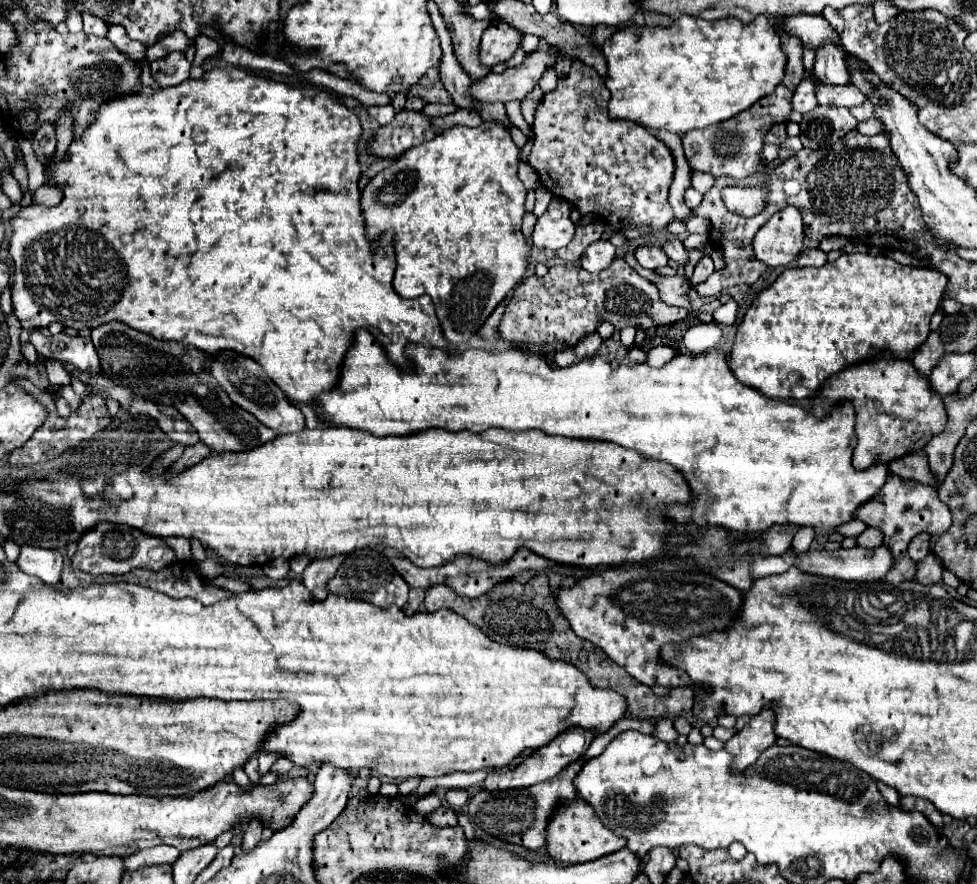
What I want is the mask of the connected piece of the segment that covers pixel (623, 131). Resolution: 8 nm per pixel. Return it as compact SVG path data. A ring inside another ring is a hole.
M574 60L570 74L558 78L556 90L546 94L536 108L532 126L534 148L528 156L528 164L538 174L540 184L554 196L574 204L580 214L602 216L616 232L638 226L650 226L654 234L666 230L666 226L674 220L672 206L668 204L668 188L674 178L674 156L660 138L642 126L612 120L608 116L608 100L610 92L604 86L602 76L582 60Z

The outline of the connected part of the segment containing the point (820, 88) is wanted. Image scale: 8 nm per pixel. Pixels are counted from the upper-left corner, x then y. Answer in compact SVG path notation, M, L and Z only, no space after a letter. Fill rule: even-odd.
M812 70L808 72L808 76L816 84L816 98L818 98L818 104L822 104L822 106L846 106L846 108L852 108L852 106L858 106L858 104L862 104L866 100L866 96L854 84L848 84L848 86L824 84L814 76Z

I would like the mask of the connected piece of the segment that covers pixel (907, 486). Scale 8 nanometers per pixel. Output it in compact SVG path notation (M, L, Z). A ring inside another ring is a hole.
M890 474L884 488L880 488L880 492L876 496L872 496L872 500L868 500L868 504L862 504L858 508L856 518L868 526L878 528L884 534L884 546L888 546L888 550L894 556L892 570L882 578L882 582L888 582L888 584L900 584L904 580L914 580L916 562L910 560L906 548L916 534L946 532L952 524L952 516L950 516L948 508L938 500L938 494L932 486L920 484L916 480L900 478L896 474Z

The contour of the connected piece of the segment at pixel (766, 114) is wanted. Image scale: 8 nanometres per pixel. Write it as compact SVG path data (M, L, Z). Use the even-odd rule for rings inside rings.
M780 36L780 40L782 40L782 50L788 56L788 62L786 62L784 78L776 86L772 96L764 96L752 108L740 112L738 116L734 116L732 120L728 120L724 124L710 126L706 130L692 130L682 138L684 152L686 152L686 158L688 158L688 164L690 164L692 170L708 172L712 176L728 174L728 176L738 178L738 180L742 180L742 178L746 178L746 176L750 176L750 174L754 174L758 170L764 136L772 128L772 124L786 122L786 118L788 118L788 114L792 110L790 98L792 98L796 86L804 80L804 72L806 72L804 66L802 66L800 42L792 40L792 36Z

